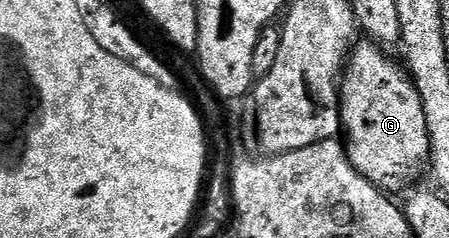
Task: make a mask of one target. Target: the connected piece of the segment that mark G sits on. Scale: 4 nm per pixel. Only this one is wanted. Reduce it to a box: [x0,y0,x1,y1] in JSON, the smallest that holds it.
[341,42,431,190]

